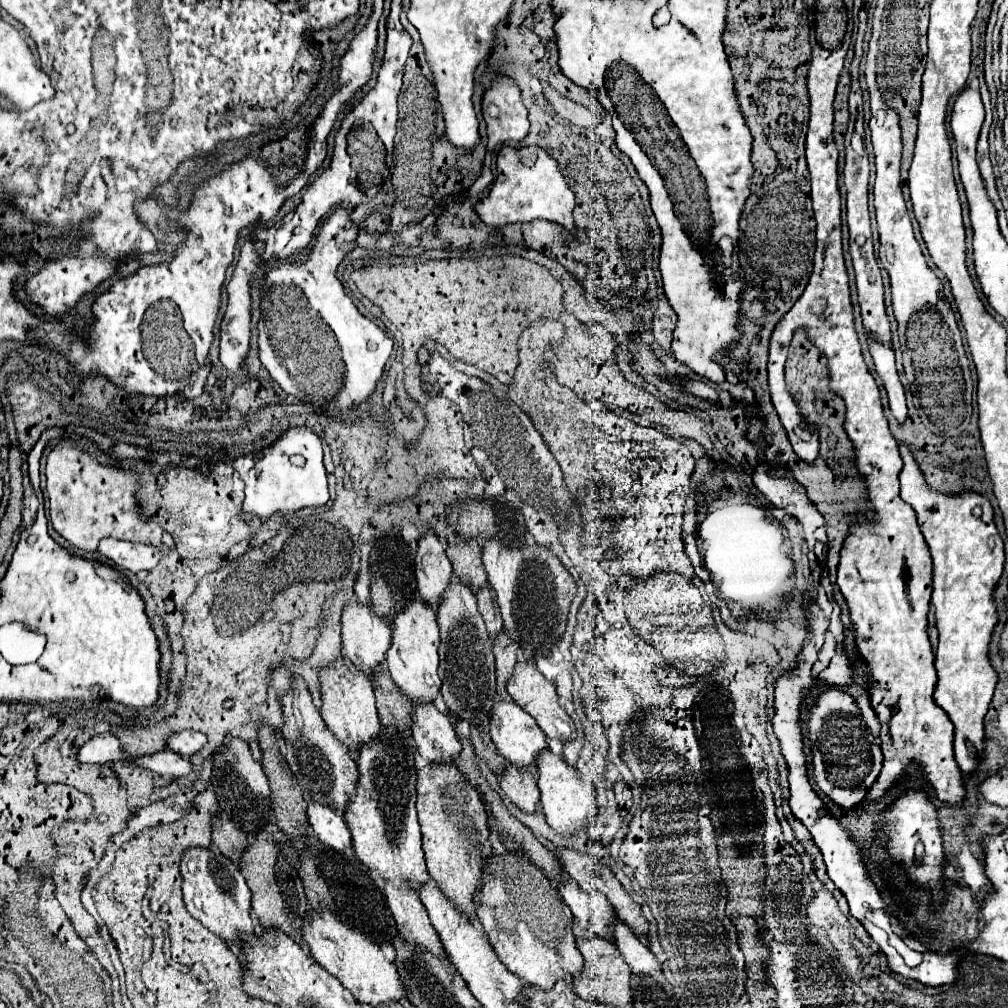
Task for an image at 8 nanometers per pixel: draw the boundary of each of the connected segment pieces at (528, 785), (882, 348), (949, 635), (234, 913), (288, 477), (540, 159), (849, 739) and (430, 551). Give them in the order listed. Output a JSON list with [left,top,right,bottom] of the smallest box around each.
[[500,766,540,814],[868,336,904,396],[900,490,1004,772],[180,848,256,950],[232,428,328,520],[476,146,574,232],[808,688,882,808],[416,532,452,608]]

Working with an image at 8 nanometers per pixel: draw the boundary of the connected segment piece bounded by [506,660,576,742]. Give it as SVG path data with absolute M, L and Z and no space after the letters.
M526 660L522 664L516 666L514 670L514 676L508 680L508 686L506 686L508 694L514 698L514 702L526 710L534 720L536 724L542 728L542 732L550 738L550 740L560 740L560 742L566 742L566 740L574 740L576 736L576 728L574 728L574 722L572 718L568 716L566 708L562 704L558 704L558 694L556 694L556 688L552 682L548 682L538 670L536 666Z

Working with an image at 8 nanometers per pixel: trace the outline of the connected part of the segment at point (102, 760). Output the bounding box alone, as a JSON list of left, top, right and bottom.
[78,734,124,764]

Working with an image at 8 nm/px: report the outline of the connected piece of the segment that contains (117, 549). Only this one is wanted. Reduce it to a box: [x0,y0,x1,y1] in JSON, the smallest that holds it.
[98,538,160,572]

